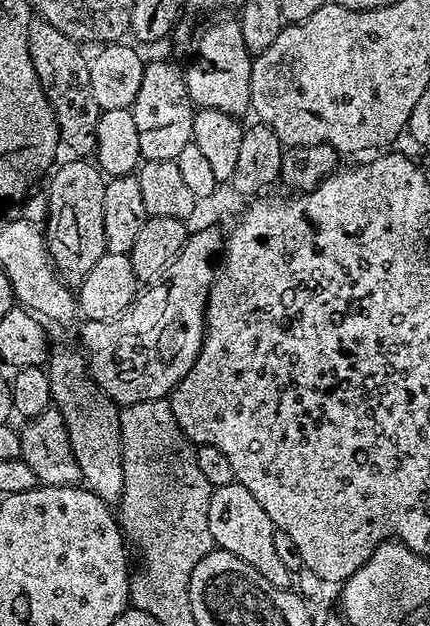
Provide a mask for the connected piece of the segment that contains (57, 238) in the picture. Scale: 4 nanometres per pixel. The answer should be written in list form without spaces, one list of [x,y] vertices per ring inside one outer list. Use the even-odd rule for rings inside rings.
[[[62,160],[52,170],[51,178],[53,177],[53,179],[49,183],[49,201],[47,197],[45,239],[49,242],[49,254],[53,257],[53,264],[57,266],[57,272],[65,278],[66,282],[79,283],[87,275],[87,271],[91,271],[91,267],[95,267],[95,263],[99,263],[99,259],[107,251],[103,227],[103,191],[107,177],[92,160],[73,160],[77,161],[63,162],[64,160]]]

